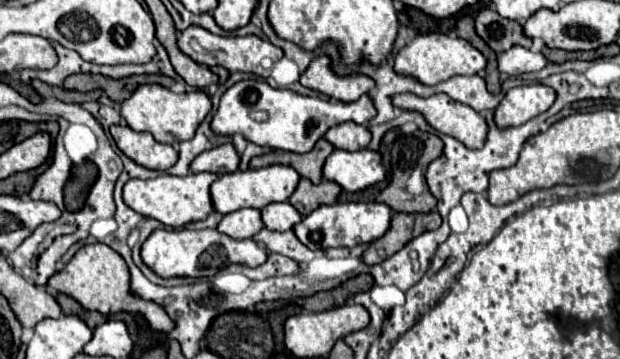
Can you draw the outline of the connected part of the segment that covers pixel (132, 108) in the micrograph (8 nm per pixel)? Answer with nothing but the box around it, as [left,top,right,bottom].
[121,84,211,144]

